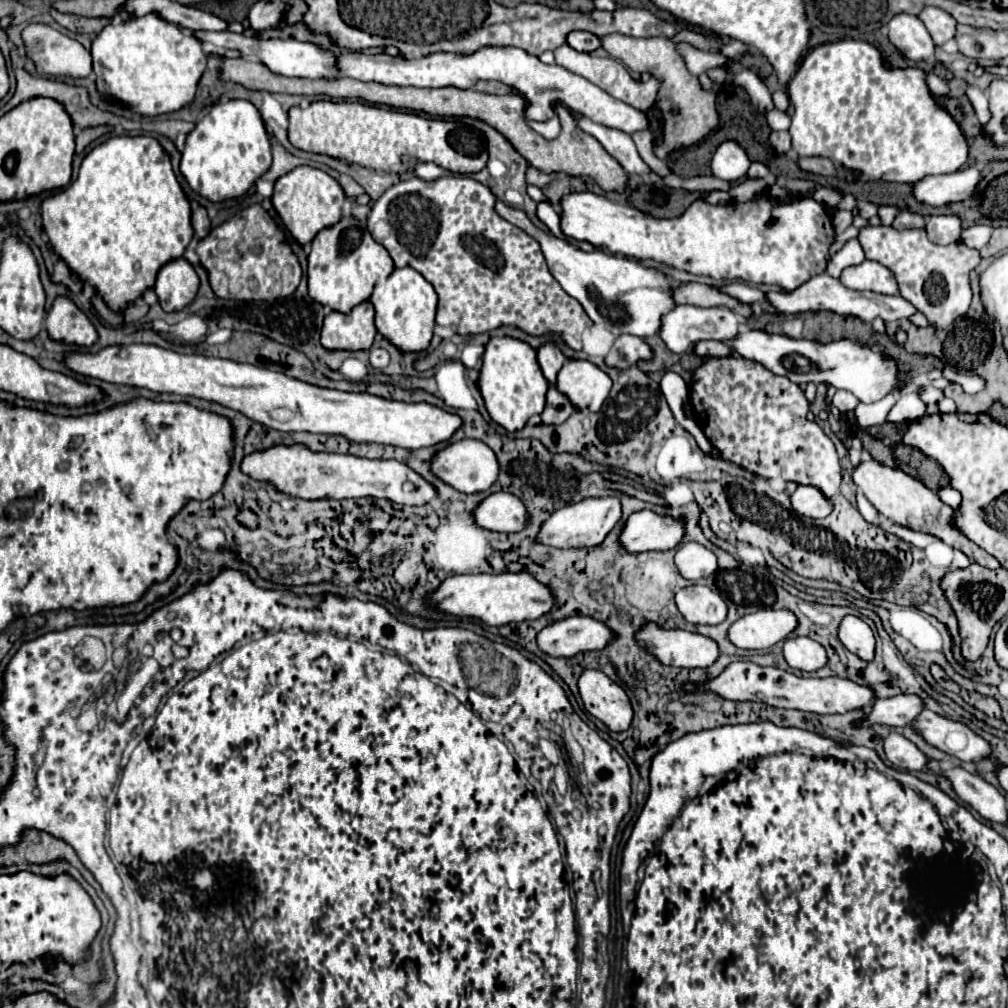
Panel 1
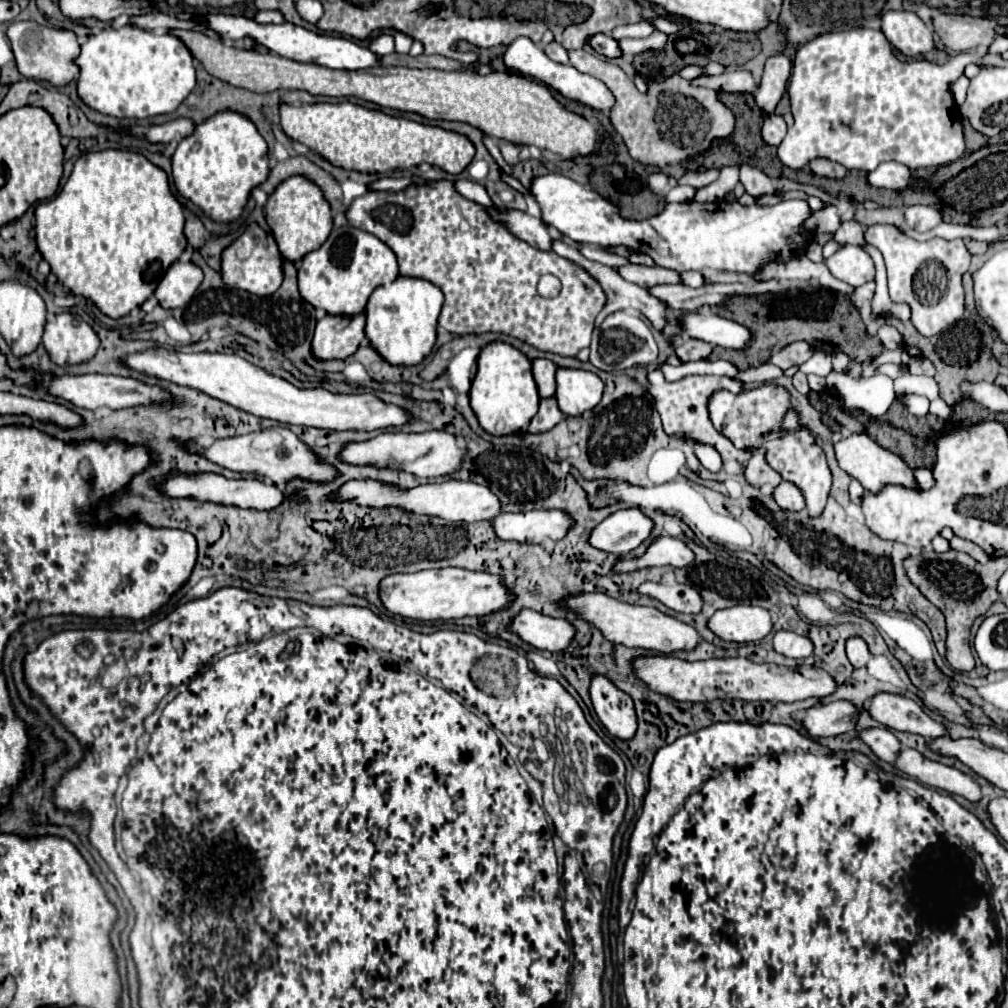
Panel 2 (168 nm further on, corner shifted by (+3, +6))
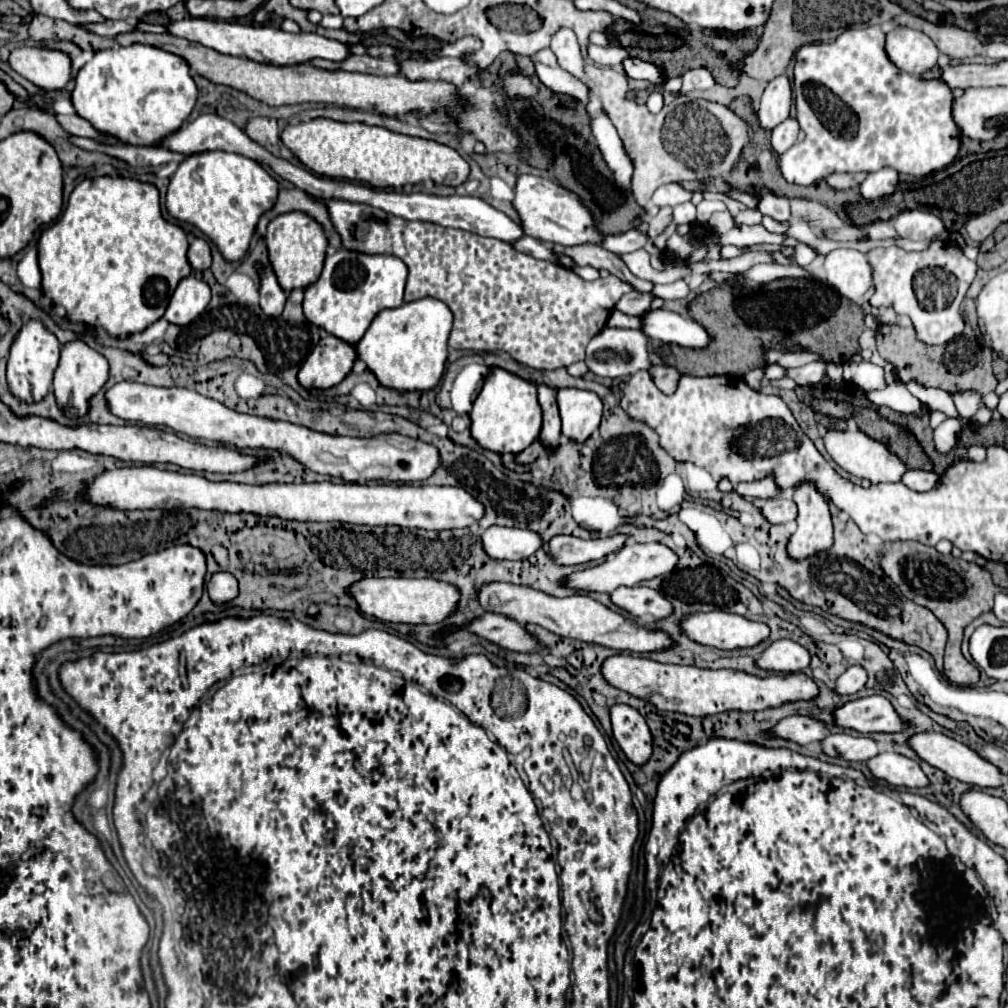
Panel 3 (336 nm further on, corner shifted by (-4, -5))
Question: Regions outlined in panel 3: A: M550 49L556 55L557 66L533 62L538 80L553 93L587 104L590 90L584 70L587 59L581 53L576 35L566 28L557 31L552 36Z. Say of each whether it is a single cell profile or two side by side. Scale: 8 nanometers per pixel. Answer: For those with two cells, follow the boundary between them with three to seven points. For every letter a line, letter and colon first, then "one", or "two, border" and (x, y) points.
A: two, border (557, 66), (559, 65), (587, 84)

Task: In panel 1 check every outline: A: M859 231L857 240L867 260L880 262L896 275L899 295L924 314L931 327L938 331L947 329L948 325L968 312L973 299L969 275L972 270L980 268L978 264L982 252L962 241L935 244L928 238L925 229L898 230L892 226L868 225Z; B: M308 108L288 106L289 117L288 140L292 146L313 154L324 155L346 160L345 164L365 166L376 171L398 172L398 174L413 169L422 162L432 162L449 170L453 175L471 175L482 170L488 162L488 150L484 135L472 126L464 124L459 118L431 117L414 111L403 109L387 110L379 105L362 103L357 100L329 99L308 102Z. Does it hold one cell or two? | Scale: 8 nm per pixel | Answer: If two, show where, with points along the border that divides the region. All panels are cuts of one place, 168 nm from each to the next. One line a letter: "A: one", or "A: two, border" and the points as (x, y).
A: one
B: one

